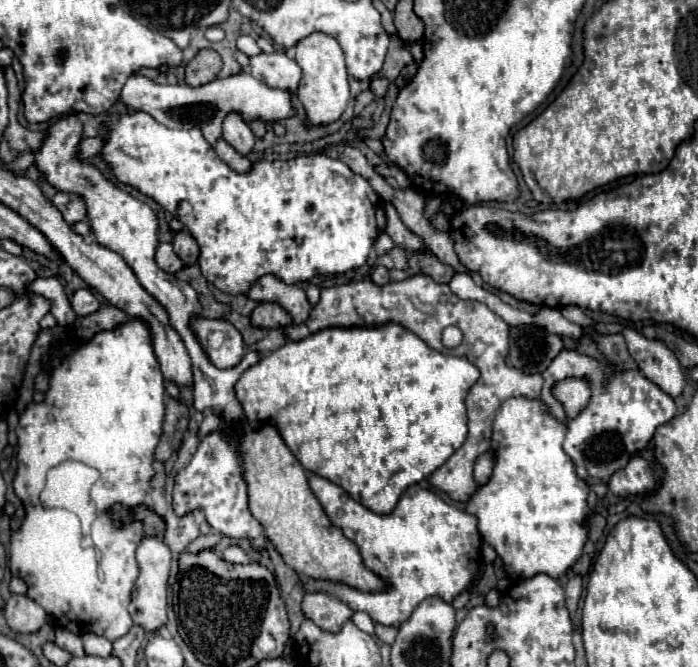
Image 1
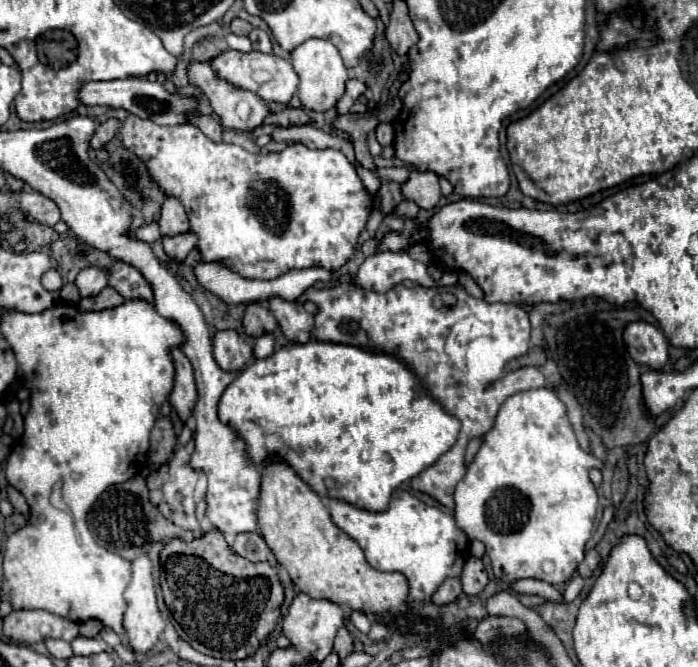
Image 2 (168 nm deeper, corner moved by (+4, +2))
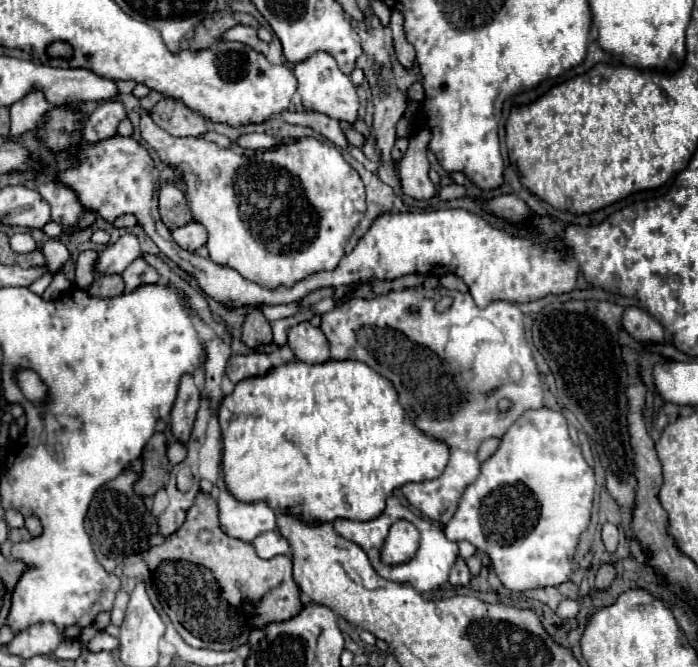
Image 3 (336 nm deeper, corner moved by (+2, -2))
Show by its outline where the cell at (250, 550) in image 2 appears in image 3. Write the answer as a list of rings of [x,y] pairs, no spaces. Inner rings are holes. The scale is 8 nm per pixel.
[[[276,530],[260,534],[252,544],[254,544],[256,552],[260,554],[260,558],[274,558],[278,554],[290,554],[288,540]]]

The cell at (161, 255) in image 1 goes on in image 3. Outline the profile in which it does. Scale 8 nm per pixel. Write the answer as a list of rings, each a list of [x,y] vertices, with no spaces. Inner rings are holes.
[[[192,220],[192,222],[188,222],[188,224],[184,224],[184,226],[176,228],[176,230],[172,230],[172,238],[174,238],[184,250],[196,252],[200,246],[206,244],[208,232],[206,232],[206,228],[204,228],[200,222]]]

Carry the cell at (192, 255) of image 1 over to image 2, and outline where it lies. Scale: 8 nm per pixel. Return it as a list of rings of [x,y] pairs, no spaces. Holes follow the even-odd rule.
[[[166,198],[160,214],[160,234],[162,236],[178,236],[190,230],[188,216],[182,204],[176,198]]]

